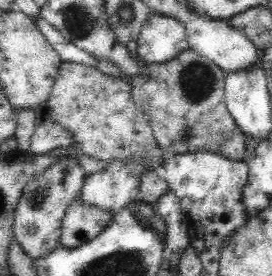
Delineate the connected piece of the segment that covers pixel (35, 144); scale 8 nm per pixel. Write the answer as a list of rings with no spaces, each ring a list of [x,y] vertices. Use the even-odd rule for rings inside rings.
[[[48,101],[33,109],[35,112],[35,130],[30,139],[30,154],[43,155],[59,146],[71,146],[73,135],[59,122],[53,121],[47,113]]]

